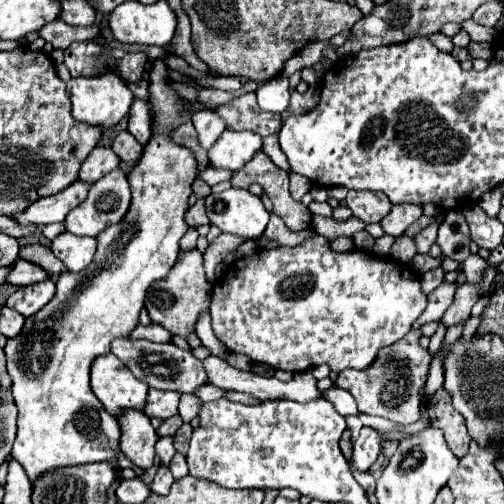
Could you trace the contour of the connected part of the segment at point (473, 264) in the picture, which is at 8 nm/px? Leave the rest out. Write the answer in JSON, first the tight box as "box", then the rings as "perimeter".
{"box":[462,254,486,284],"perimeter":[[[470,254],[464,262],[462,262],[462,270],[464,270],[464,276],[468,282],[476,284],[480,282],[480,272],[484,272],[486,268],[486,260],[480,258],[478,254]]]}

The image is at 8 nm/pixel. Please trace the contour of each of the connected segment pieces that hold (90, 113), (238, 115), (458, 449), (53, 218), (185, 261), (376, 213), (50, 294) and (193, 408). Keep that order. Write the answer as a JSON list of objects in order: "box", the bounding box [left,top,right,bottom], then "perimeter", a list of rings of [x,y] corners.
[{"box":[68,74,134,132],"perimeter":[[[104,74],[104,76],[94,76],[94,78],[84,78],[84,76],[72,78],[68,82],[68,96],[72,100],[74,120],[90,124],[90,126],[100,126],[102,132],[114,128],[122,118],[126,118],[134,102],[134,94],[126,86],[126,82],[118,78],[116,74]]]},{"box":[216,94,282,136],"perimeter":[[[244,94],[216,110],[224,120],[226,126],[232,130],[250,130],[264,136],[276,134],[282,128],[282,116],[274,112],[264,112],[256,104],[256,96]]]},{"box":[428,388,470,458],"perimeter":[[[438,388],[430,402],[428,402],[428,414],[430,414],[430,426],[440,428],[444,432],[448,448],[462,458],[468,452],[470,446],[470,436],[464,424],[464,416],[454,410],[452,406],[452,396],[444,388]]]},{"box":[10,180,90,226],"perimeter":[[[76,180],[60,194],[40,198],[32,202],[28,208],[24,208],[24,212],[16,212],[16,216],[10,216],[10,218],[16,220],[20,226],[32,226],[32,224],[46,226],[52,222],[64,222],[66,214],[86,198],[88,190],[90,190],[90,184]]]},{"box":[144,250,212,338],"perimeter":[[[186,250],[186,252],[180,252],[178,262],[170,270],[170,274],[164,280],[158,280],[156,284],[152,284],[152,288],[148,288],[144,306],[156,324],[184,338],[194,330],[194,324],[200,312],[210,306],[210,290],[212,286],[206,282],[204,266],[202,266],[202,252]]]},{"box":[346,190,392,224],"perimeter":[[[350,190],[346,196],[346,204],[352,210],[352,214],[364,224],[380,222],[392,208],[390,200],[382,192],[360,192],[360,190]]]},{"box":[6,280,56,318],"perimeter":[[[44,280],[44,282],[36,282],[24,288],[18,288],[6,302],[8,308],[14,308],[16,312],[20,312],[24,318],[36,314],[40,308],[44,308],[52,298],[54,298],[56,286],[52,280]]]},{"box":[178,394,202,422],"perimeter":[[[184,394],[180,398],[180,406],[178,406],[178,414],[182,416],[184,422],[190,422],[194,416],[198,416],[202,406],[202,400],[196,394]]]}]

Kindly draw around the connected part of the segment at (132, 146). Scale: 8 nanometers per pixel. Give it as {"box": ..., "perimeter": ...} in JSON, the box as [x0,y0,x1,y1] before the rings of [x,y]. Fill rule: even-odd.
{"box":[112,130,142,162],"perimeter":[[[126,130],[114,138],[112,150],[122,162],[138,162],[138,158],[142,156],[142,144],[138,144],[138,140]]]}

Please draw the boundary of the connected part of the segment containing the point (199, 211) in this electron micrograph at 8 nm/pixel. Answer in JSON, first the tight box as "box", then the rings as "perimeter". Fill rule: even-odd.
{"box":[184,200,210,228],"perimeter":[[[198,200],[194,206],[190,206],[188,212],[186,212],[186,216],[184,216],[184,220],[186,220],[186,224],[190,228],[198,228],[202,224],[210,224],[208,216],[204,212],[204,200]]]}

